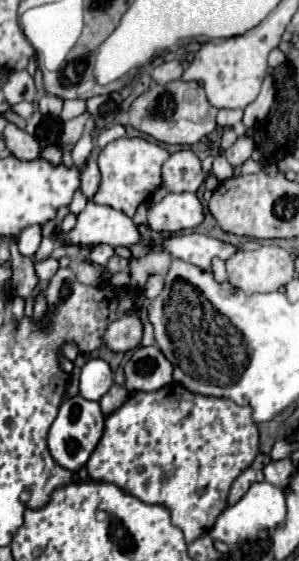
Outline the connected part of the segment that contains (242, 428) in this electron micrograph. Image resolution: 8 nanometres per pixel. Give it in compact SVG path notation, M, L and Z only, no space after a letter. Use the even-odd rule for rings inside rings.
M167 386L155 392L131 392L125 404L105 418L103 436L95 446L93 454L89 456L85 470L91 480L115 484L123 492L139 498L145 504L161 504L169 508L173 524L183 530L185 542L191 544L195 538L211 530L215 518L227 506L227 494L233 480L253 464L257 452L259 452L259 432L257 424L251 418L249 406L237 406L233 400L227 398L189 394L181 386L177 386L175 392L171 394ZM185 396L193 400L189 402L193 404L193 414L189 414L187 420L183 420L183 414L177 414L177 410L171 408L185 404L187 402Z

